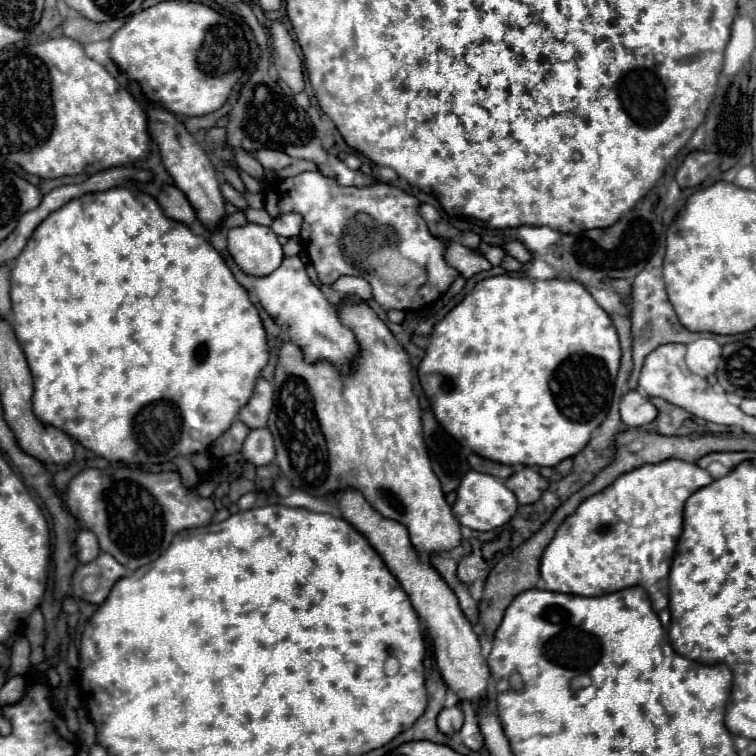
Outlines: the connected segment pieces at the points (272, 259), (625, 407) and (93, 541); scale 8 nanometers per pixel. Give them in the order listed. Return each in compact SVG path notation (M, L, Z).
M247 223L227 231L227 247L237 265L255 277L265 277L281 265L283 249L271 227Z
M629 391L623 399L621 399L621 405L619 405L619 415L621 415L621 421L627 425L627 427L643 427L647 423L651 423L655 417L657 417L657 409L655 405L643 397L639 391Z
M79 529L77 539L75 539L75 549L77 549L77 559L81 563L93 561L93 557L97 557L97 553L101 551L95 533L89 529Z

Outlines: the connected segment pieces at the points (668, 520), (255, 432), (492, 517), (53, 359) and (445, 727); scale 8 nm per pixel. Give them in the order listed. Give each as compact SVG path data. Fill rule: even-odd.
M679 459L641 465L621 475L613 485L585 499L577 513L561 523L541 557L543 581L539 581L537 588L601 597L641 585L649 593L653 609L665 609L669 605L667 579L681 535L683 505L689 495L711 481L705 469Z
M267 427L251 429L243 443L241 455L245 457L245 461L249 461L255 467L271 463L275 459L275 445L273 445L273 435L269 433L269 429Z
M469 471L457 487L453 515L459 519L463 527L469 527L475 531L491 531L495 527L505 525L515 515L517 507L519 507L517 497L513 497L513 493L503 485L501 479L487 473L479 473L479 471Z
M113 187L73 199L61 209L53 211L33 231L25 249L11 267L11 325L27 355L33 375L33 411L37 417L49 425L57 425L75 437L83 447L109 461L127 461L135 465L161 465L177 455L189 457L193 453L207 451L209 445L221 433L225 433L225 429L229 429L233 417L237 417L241 411L241 405L249 401L257 375L269 361L267 335L259 311L251 303L247 289L233 277L219 251L215 251L203 235L195 235L187 225L169 219L151 195L131 187Z
M453 705L453 707L443 707L439 717L437 717L437 725L443 733L447 735L453 735L461 729L463 725L463 711L459 705Z

